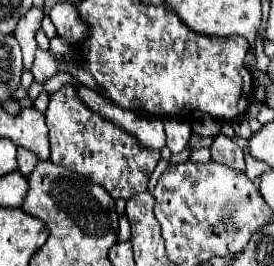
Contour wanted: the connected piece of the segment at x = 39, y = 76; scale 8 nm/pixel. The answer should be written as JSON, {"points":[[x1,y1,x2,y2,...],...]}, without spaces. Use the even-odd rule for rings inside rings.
{"points":[[36,49,36,55,34,55,34,65,32,65,32,75,36,81,44,83,46,79,50,79,52,75,58,73,58,59,44,51,44,49]]}

